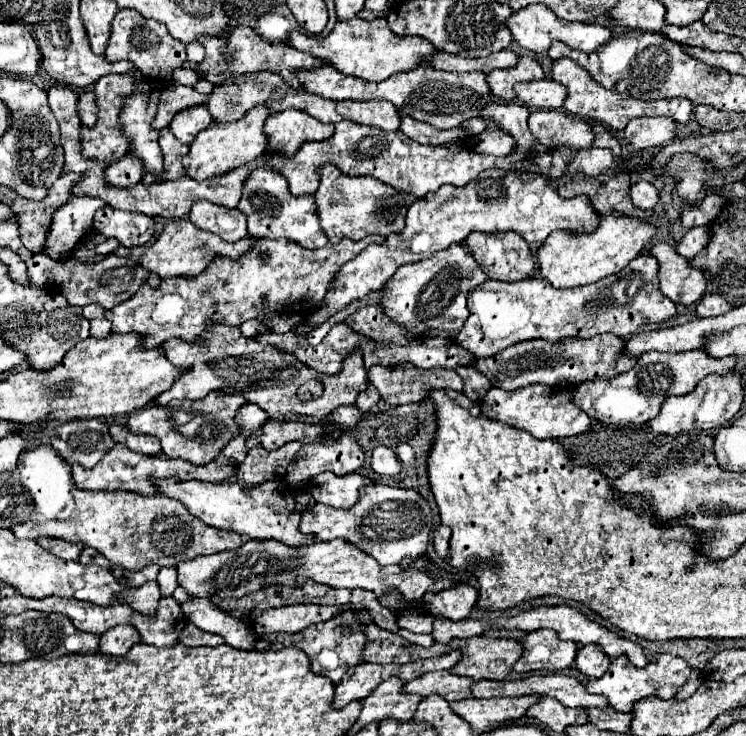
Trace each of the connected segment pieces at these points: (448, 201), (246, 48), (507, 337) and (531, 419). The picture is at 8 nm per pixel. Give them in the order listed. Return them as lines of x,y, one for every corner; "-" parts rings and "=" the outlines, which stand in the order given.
485,170
477,180
467,182
465,186
443,186
437,192
415,200
407,210
407,224
403,232
387,236
385,244
367,246
355,260
343,264
337,272
331,288
323,300
309,312
309,328
299,328
299,332
309,332
339,312
353,300
367,296
371,290
381,290
387,280
405,264
419,262
433,256
435,252
447,250
453,242
461,242
469,232
519,232
529,244
541,244
553,230
575,230
591,232
599,224
599,214
591,208
587,196
561,198
551,184
527,172
503,172
503,170
=
235,26
235,28
227,28
227,36
225,38
215,38
215,36
199,36
199,42
205,46
205,60
199,64
197,74
205,80
209,80
211,84
221,84
223,80
227,80
229,76
241,76
247,72
261,72
261,70
269,70
275,74
281,74
285,78
285,82
291,88
303,88
299,84
299,78
295,76
295,68
319,68
319,64
327,64
325,60
315,60
309,54
303,54
299,50
295,50
289,44
277,44
277,42
265,42
263,38
259,38
255,34
255,30
247,28
247,26
=
639,254
623,272
579,288
553,288
541,276
519,282
487,280
469,294
467,308
471,314
455,342
471,352
475,362
531,338
557,342
567,336
593,338
603,332
631,338
641,330
661,326
677,314
675,304
659,290
657,260
651,254
=
531,384
525,388
513,390
513,392
505,392
501,388
491,388
481,402
481,414
491,420
527,430
531,436
543,438
543,440
575,436
575,434
585,432
591,424
591,418
577,404
571,404
569,390
551,388
551,386
543,386
543,384

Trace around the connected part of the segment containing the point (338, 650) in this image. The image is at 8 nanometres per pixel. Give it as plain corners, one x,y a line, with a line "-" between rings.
359,610
355,612
339,612
339,616
333,616
327,622
321,624
311,624
303,632
287,634
287,632
277,632
271,636
263,636
257,642
257,650
281,650
285,646
295,646
303,652
307,652
311,660
311,670
315,674
331,678
335,684
341,682
343,674
351,668
361,664
363,658
363,648
367,646
367,636
363,636
363,624
359,624

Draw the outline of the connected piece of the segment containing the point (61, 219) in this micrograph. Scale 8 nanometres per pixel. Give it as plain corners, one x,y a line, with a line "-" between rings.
73,196
59,212
53,216
51,232
47,238
45,252
53,260
67,258
67,252
91,230
93,214
103,206
103,200
91,196

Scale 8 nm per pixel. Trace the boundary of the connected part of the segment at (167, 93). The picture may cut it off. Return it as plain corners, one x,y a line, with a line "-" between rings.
173,82
161,94
159,110
157,110
157,116
153,120
153,128
161,130
161,128
169,126
177,112
181,112
185,108
191,108
191,106
199,106
199,104
207,104
207,94
199,94
193,88
187,88
187,86
181,86
181,84

